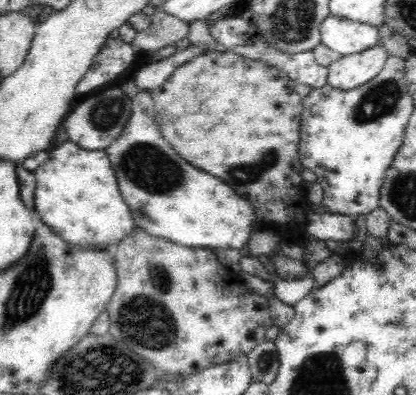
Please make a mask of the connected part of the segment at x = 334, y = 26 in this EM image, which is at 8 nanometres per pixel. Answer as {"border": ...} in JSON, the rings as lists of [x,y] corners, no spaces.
{"border":[[[328,17],[321,23],[321,43],[340,56],[362,53],[374,47],[379,41],[377,27],[371,25]]]}

